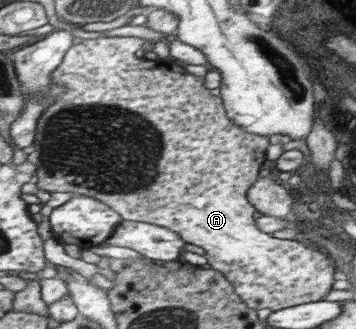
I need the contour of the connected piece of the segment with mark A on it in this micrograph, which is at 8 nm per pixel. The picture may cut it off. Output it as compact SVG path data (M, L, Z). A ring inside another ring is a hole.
M99 37L95 40L77 41L65 54L60 68L52 74L53 84L62 84L65 91L55 99L54 106L50 106L42 114L40 124L38 124L35 149L28 155L28 160L37 167L37 188L48 193L72 192L74 195L91 196L113 208L126 220L149 222L177 232L182 240L186 240L187 244L206 250L210 268L218 270L234 286L236 295L240 296L250 308L256 310L269 308L272 312L276 312L283 308L322 300L322 297L330 292L334 286L336 268L331 257L328 258L324 250L310 249L300 237L293 239L274 238L270 233L262 232L256 226L254 216L256 216L257 208L249 200L249 190L259 179L258 172L260 172L262 164L266 162L266 150L270 146L268 136L246 132L241 125L234 124L226 111L222 96L214 96L205 85L205 76L194 76L183 67L175 66L171 61L158 62L153 56L146 57L146 59L138 58L136 52L141 50L144 42L140 38Z

